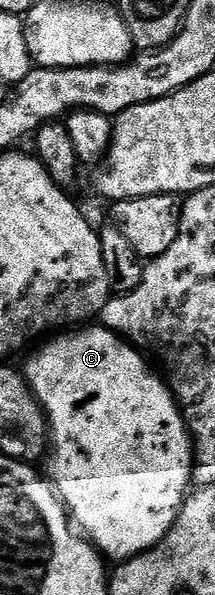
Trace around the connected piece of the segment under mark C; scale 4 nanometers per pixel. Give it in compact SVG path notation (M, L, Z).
M85 325L45 342L26 361L23 374L45 409L51 436L48 478L72 522L82 527L88 542L106 560L133 559L167 537L191 494L195 452L189 425L168 382L145 364L142 352L114 331L100 325Z

